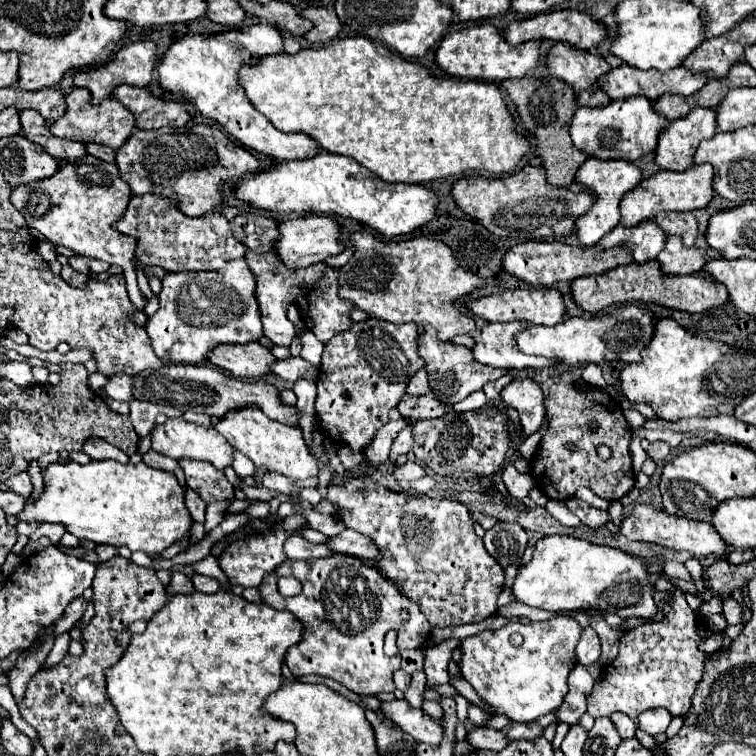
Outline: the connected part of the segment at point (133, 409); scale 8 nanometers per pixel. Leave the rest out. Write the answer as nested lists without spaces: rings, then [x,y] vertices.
[[[132,400],[129,403],[129,416],[134,424],[134,430],[138,436],[148,436],[152,432],[152,428],[156,426],[156,416],[158,414],[166,414],[171,418],[177,418],[182,412],[166,404],[154,404],[154,402],[146,402],[146,400]]]

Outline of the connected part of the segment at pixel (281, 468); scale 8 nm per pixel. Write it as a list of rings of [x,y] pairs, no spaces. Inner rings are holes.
[[[248,406],[248,410],[236,410],[236,414],[228,414],[228,418],[222,418],[216,424],[216,428],[220,428],[220,434],[238,452],[248,456],[256,464],[256,468],[266,468],[268,472],[278,472],[292,480],[306,480],[320,476],[320,464],[310,454],[302,428],[276,422],[268,418],[262,410],[256,410],[254,406]]]

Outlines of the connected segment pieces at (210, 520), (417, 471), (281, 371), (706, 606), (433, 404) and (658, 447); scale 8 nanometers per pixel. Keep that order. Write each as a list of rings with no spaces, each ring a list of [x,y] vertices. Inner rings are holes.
[[[232,500],[228,502],[212,502],[206,508],[206,520],[204,520],[204,534],[210,534],[212,528],[216,528],[224,520],[224,512]]]
[[[408,460],[404,462],[400,468],[394,470],[394,478],[396,480],[408,480],[408,482],[414,482],[418,478],[424,478],[426,476],[426,470],[422,464],[414,462],[414,460]]]
[[[288,358],[288,360],[278,360],[276,366],[272,366],[272,372],[288,382],[298,382],[302,378],[316,380],[318,378],[318,366],[306,362],[304,358]]]
[[[714,598],[714,600],[704,602],[696,614],[698,614],[700,618],[704,618],[704,620],[706,620],[708,616],[712,616],[712,614],[716,614],[716,612],[720,612],[720,610],[722,610],[722,604],[720,604],[720,602],[716,602],[716,598]]]
[[[429,392],[420,396],[404,394],[398,410],[403,417],[415,422],[426,418],[440,418],[450,410],[450,406],[444,404],[442,400],[438,400],[432,392]]]
[[[658,440],[658,442],[650,444],[650,448],[648,448],[648,456],[650,456],[652,460],[660,462],[660,460],[664,460],[664,458],[668,458],[668,456],[670,456],[670,446],[668,446],[666,442]]]

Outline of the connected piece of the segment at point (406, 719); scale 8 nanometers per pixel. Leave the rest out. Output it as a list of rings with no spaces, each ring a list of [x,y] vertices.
[[[404,700],[384,702],[382,710],[388,714],[388,718],[394,724],[398,724],[414,740],[430,744],[430,746],[440,746],[440,742],[444,738],[444,726],[440,722],[436,722],[432,716],[428,716],[424,710],[412,708]]]

